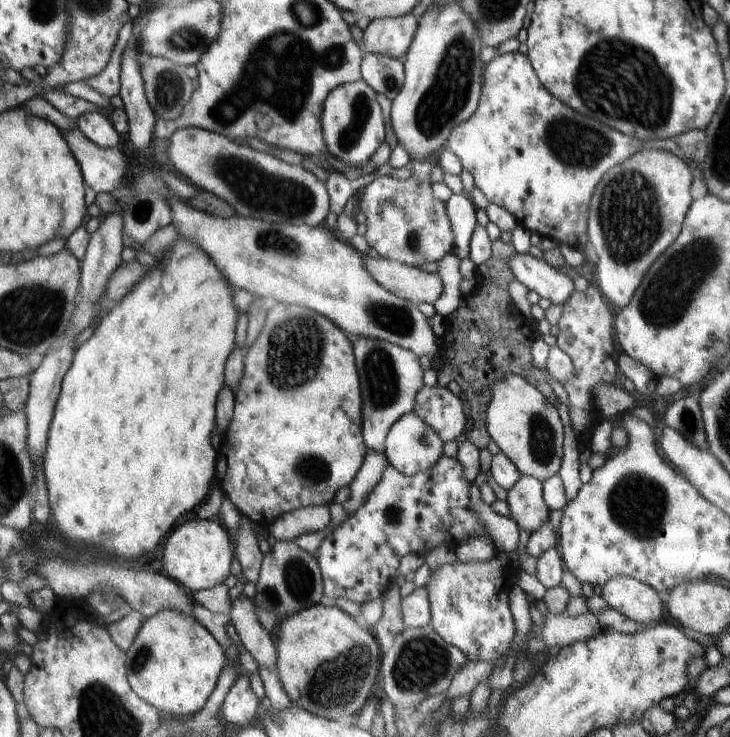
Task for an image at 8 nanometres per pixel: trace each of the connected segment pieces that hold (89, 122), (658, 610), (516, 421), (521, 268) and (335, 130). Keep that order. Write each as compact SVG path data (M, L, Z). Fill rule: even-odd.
M88 112L79 116L76 127L97 146L115 148L120 144L120 134L114 129L110 120L100 112Z
M626 574L612 576L599 593L609 608L637 624L650 626L662 618L662 594Z
M508 374L494 384L492 402L486 408L486 430L521 476L530 476L544 483L557 475L563 458L565 429L554 404L550 404L528 380Z
M529 253L514 254L508 260L508 268L528 291L536 292L541 299L548 299L554 305L564 304L575 290L571 278Z
M361 79L336 86L328 92L322 104L320 124L324 144L330 154L339 158L346 166L359 167L371 160L380 144L385 142L386 124L376 96L377 93Z

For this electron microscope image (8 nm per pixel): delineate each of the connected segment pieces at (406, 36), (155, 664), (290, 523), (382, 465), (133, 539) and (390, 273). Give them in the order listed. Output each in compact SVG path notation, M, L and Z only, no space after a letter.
M411 13L402 17L372 20L364 30L362 50L399 59L407 55L417 29L418 20Z
M162 610L159 614L145 619L125 654L128 683L132 691L159 712L182 718L197 714L208 703L227 660L222 646L195 617L186 616L176 610Z
M328 505L308 506L276 518L267 528L271 540L294 541L300 534L319 532L331 524Z
M373 451L367 452L360 471L349 487L345 489L350 498L342 506L348 515L354 514L366 502L370 492L380 481L380 476L386 470L386 466L389 466L389 463L384 454Z
M178 235L170 250L157 256L158 262L154 266L146 267L146 274L132 286L128 294L118 304L111 304L111 310L100 320L94 334L77 347L70 369L66 372L61 383L60 395L54 406L52 423L48 430L46 450L44 450L43 470L50 496L50 510L56 518L58 532L70 540L74 540L77 547L84 544L104 548L108 553L122 554L126 558L142 556L144 552L154 550L162 542L162 538L174 530L178 518L190 512L206 499L215 479L216 462L219 452L212 446L211 438L216 431L215 405L220 388L225 384L225 365L230 352L234 350L236 320L238 312L232 302L232 286L230 286L222 272L214 266L214 262L188 238Z
M361 254L362 264L372 280L394 296L416 305L434 304L442 295L443 283L437 273L428 274L418 267L407 266L390 258L373 258Z

